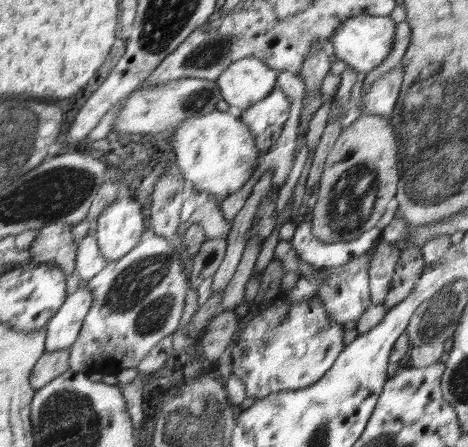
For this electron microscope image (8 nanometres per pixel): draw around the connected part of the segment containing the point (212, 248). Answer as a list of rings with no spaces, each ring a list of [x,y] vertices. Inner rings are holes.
[[[228,238],[208,239],[204,243],[198,256],[194,259],[194,270],[191,275],[193,288],[199,289],[207,277],[215,277],[225,261],[228,247]]]

